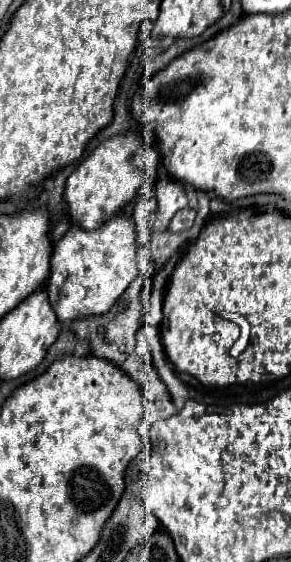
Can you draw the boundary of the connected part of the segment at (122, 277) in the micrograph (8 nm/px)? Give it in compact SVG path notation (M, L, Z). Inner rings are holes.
M115 214L115 220L107 220L103 228L95 228L91 232L83 232L83 228L69 228L53 248L51 270L45 284L45 292L57 320L71 322L75 318L107 314L117 298L137 278L135 252L135 222L125 214Z

